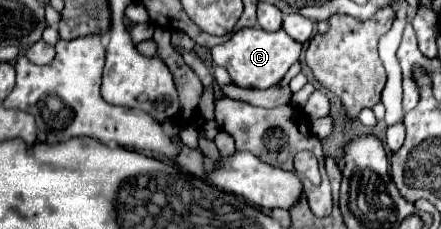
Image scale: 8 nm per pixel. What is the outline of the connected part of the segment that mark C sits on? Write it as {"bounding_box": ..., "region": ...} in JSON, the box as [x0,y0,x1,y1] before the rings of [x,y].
{"bounding_box":[211,27,303,89],"region":[[[245,27],[245,29],[235,31],[229,41],[215,45],[211,49],[211,57],[213,57],[215,65],[221,65],[229,71],[231,81],[237,87],[267,89],[285,77],[289,67],[299,59],[301,49],[303,49],[303,45],[293,41],[283,29],[279,29],[277,33],[267,33],[263,29]]]}

